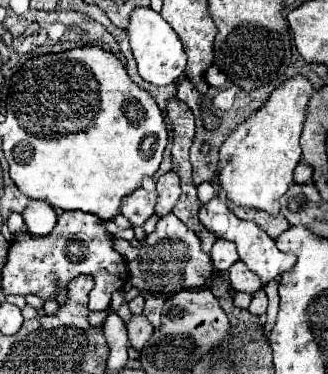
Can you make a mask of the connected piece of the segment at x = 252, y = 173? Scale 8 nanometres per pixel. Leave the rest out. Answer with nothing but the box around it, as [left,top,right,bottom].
[220,77,312,213]

